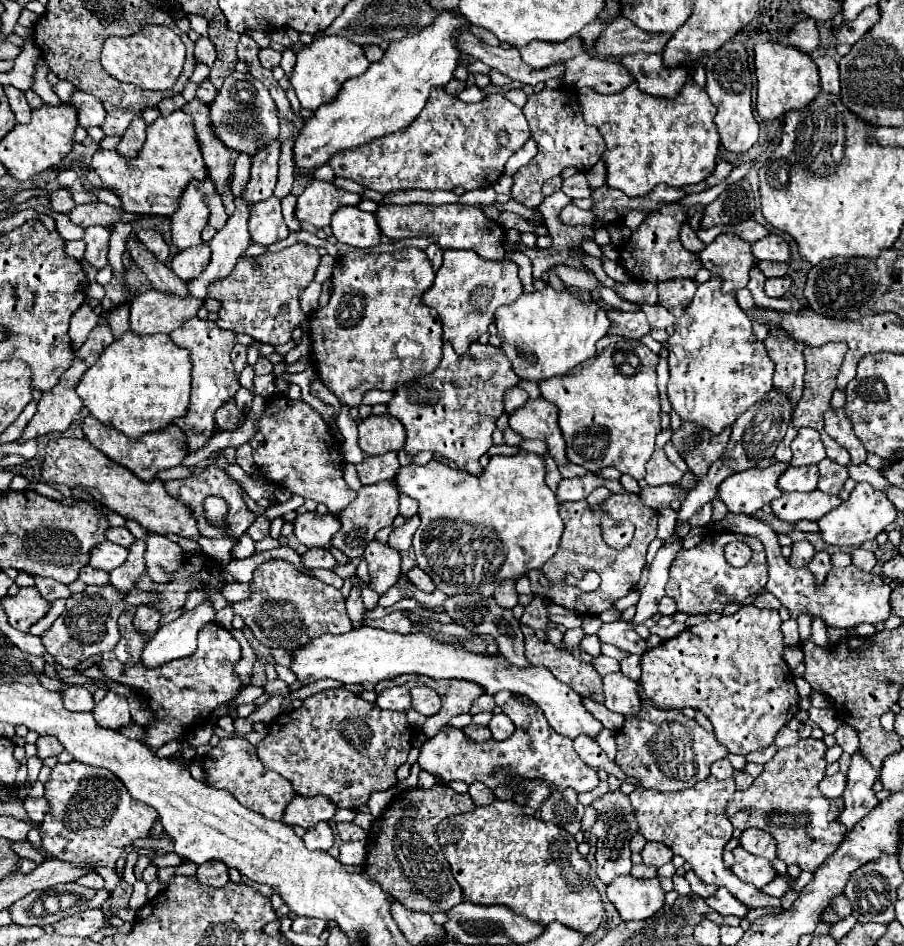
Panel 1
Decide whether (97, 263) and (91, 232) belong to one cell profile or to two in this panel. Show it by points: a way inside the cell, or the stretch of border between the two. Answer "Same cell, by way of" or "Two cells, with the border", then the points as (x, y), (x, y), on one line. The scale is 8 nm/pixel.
Same cell, by way of (93, 258), (99, 240)

